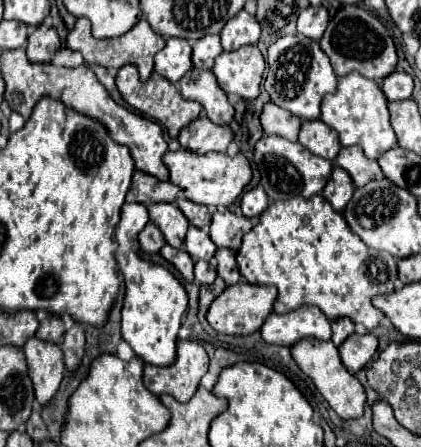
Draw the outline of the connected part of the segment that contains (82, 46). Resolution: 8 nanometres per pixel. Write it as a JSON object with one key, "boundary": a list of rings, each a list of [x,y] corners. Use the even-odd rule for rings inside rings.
{"boundary":[[[81,17],[77,19],[73,31],[69,33],[67,37],[67,49],[71,51],[79,51],[85,59],[87,65],[103,65],[103,67],[113,67],[113,69],[119,69],[123,65],[135,65],[139,69],[139,79],[145,83],[149,79],[149,75],[153,73],[153,57],[157,51],[161,51],[161,47],[165,45],[165,41],[161,39],[161,35],[157,35],[151,25],[141,19],[131,31],[127,31],[125,35],[121,37],[113,37],[113,39],[95,39],[91,35],[91,23]]]}

